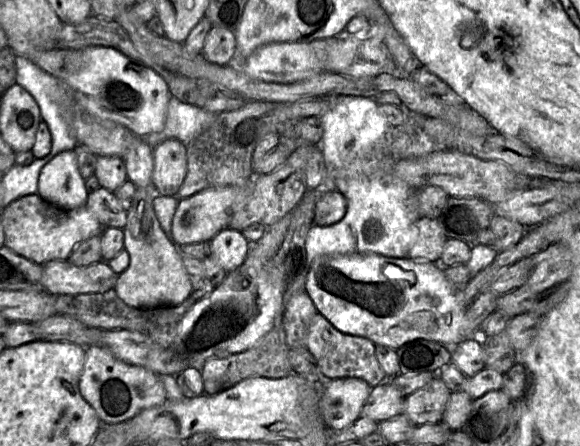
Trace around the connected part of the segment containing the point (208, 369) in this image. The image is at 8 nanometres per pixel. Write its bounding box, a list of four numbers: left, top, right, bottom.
[200,323,293,395]

